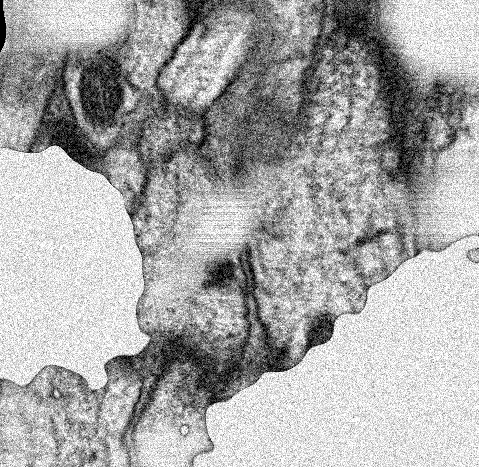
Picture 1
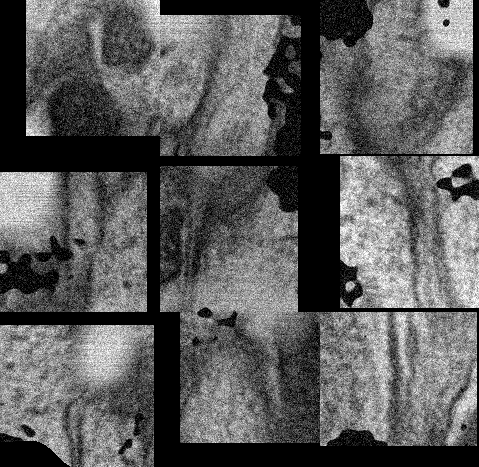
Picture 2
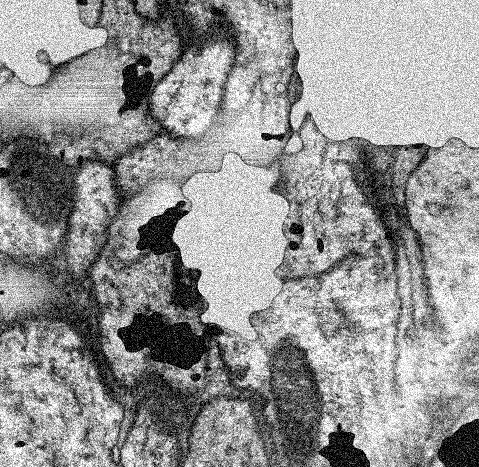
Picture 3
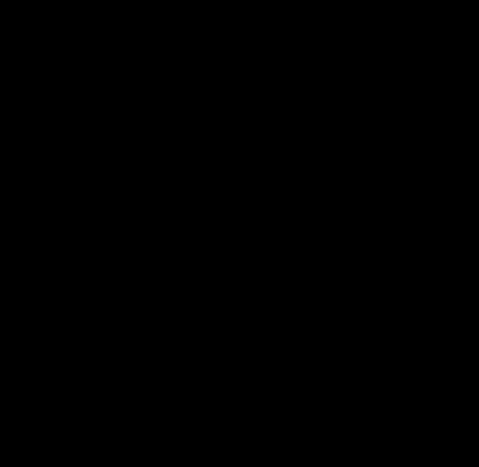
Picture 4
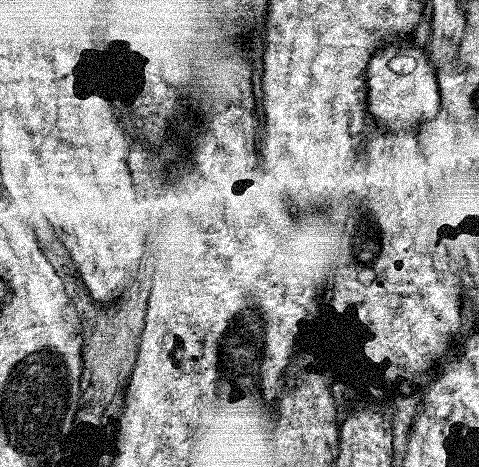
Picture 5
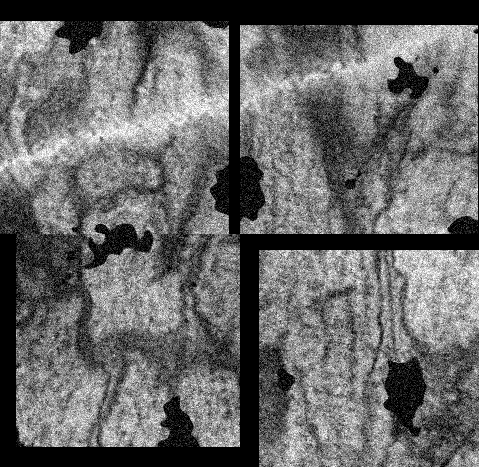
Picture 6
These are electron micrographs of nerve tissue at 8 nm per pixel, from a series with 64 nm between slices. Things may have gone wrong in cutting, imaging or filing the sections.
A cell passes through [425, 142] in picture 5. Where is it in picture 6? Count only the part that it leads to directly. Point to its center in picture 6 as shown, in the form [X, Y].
[86, 84]

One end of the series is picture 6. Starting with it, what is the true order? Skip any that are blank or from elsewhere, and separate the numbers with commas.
6, 1, 3, 2, 5

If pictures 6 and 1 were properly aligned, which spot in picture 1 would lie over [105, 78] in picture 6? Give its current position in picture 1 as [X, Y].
[147, 35]

